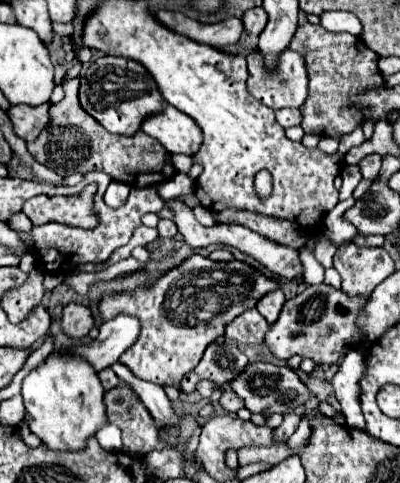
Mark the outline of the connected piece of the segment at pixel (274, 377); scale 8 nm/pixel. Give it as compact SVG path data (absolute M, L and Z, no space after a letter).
M250 363L230 387L244 399L246 409L252 413L292 413L302 409L302 405L310 399L308 385L288 365L278 367L272 363Z

